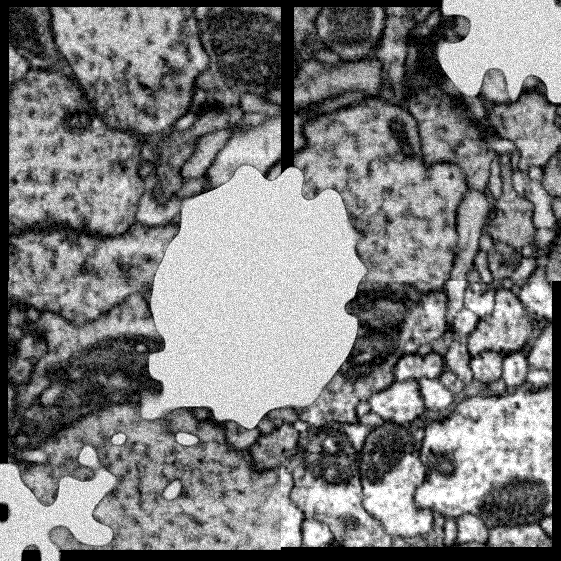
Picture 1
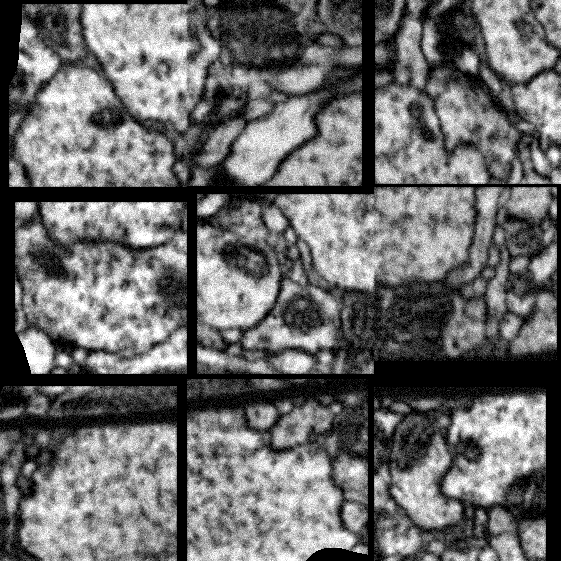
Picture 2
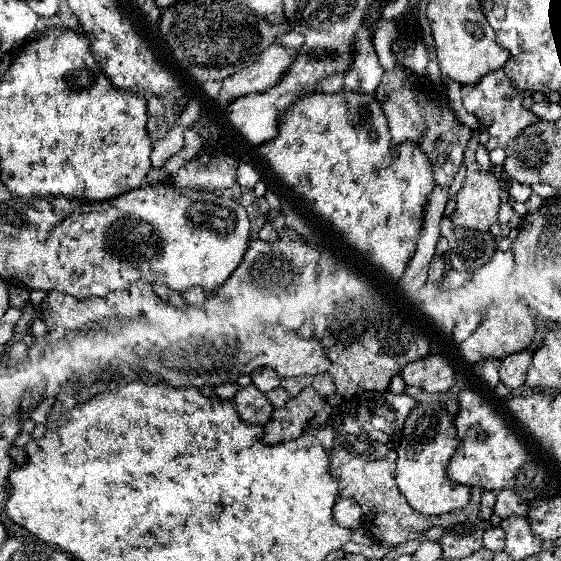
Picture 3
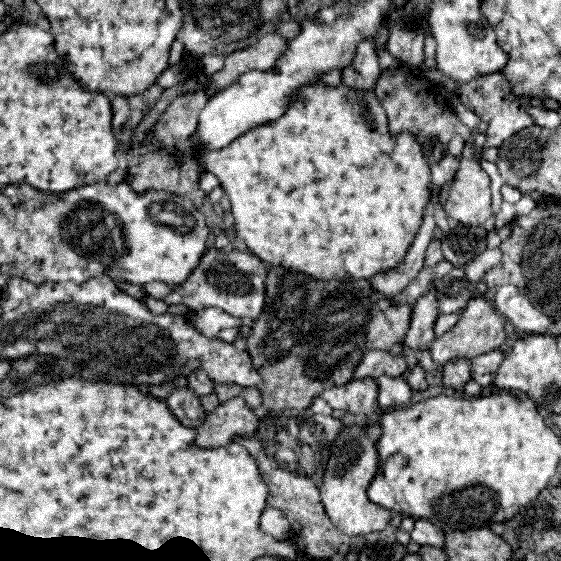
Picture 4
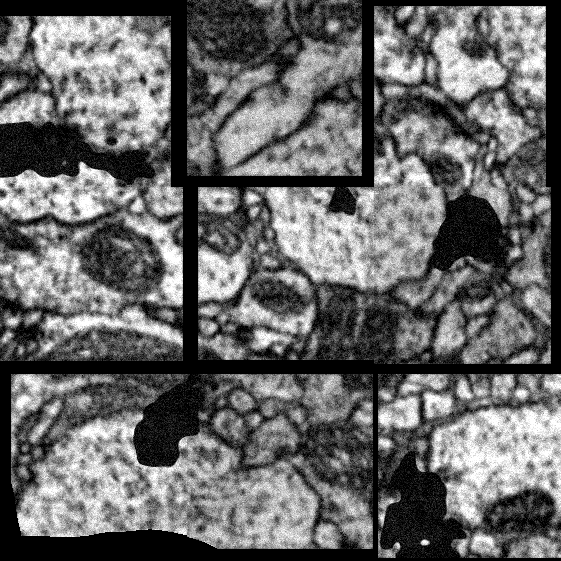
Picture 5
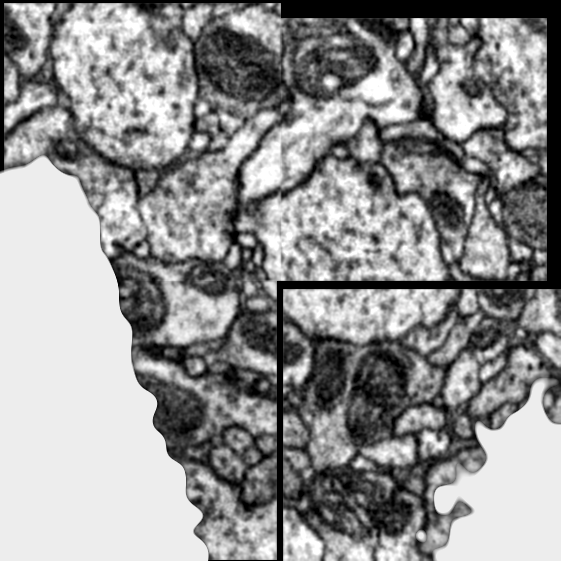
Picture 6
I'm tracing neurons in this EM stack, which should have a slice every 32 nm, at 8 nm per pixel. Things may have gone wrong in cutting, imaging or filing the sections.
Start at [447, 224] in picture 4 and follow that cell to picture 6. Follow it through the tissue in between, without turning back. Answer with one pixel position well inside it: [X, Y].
[501, 295]

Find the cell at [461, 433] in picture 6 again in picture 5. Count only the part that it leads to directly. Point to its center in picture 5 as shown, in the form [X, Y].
[463, 388]

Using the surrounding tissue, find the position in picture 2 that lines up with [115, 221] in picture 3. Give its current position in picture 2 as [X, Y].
[158, 271]

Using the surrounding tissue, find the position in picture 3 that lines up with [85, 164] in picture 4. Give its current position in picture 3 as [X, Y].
[121, 172]

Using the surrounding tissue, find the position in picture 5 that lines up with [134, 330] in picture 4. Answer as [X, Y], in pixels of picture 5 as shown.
[169, 354]

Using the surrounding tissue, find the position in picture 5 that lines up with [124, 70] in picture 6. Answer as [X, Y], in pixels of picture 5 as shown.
[105, 55]

